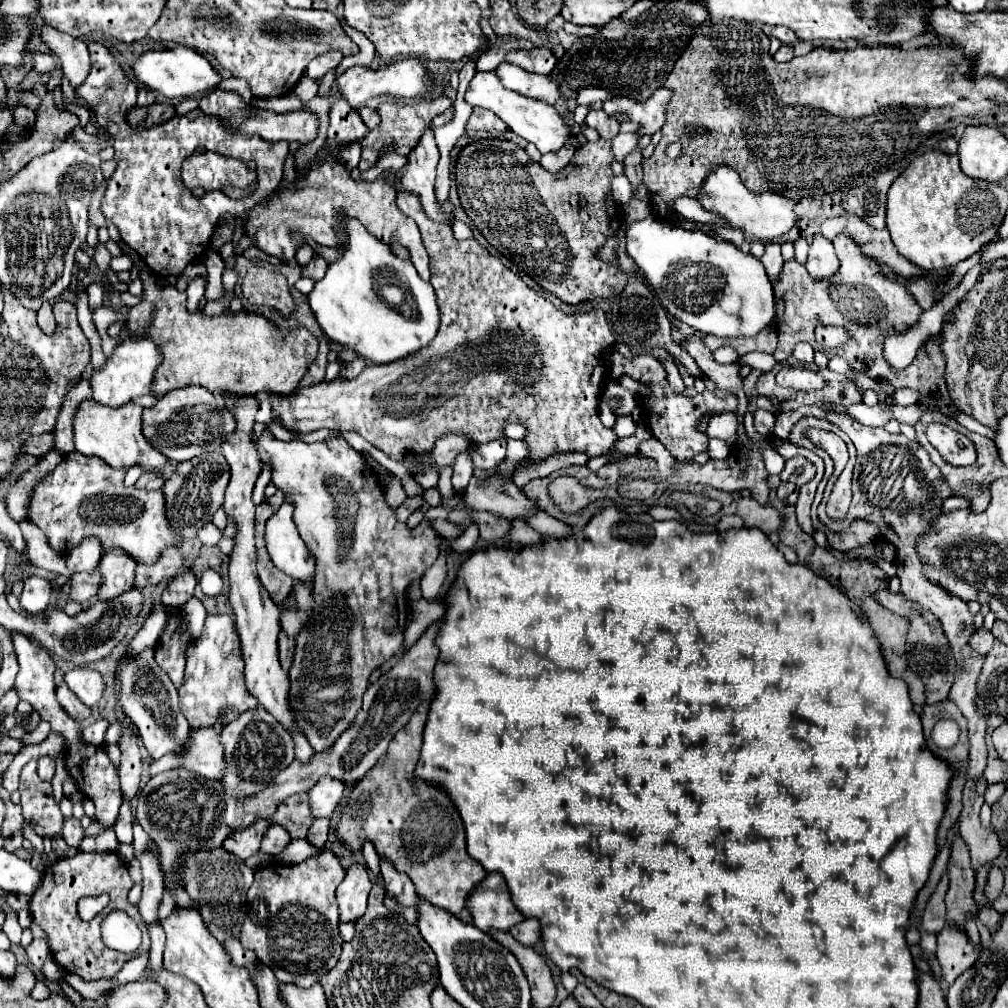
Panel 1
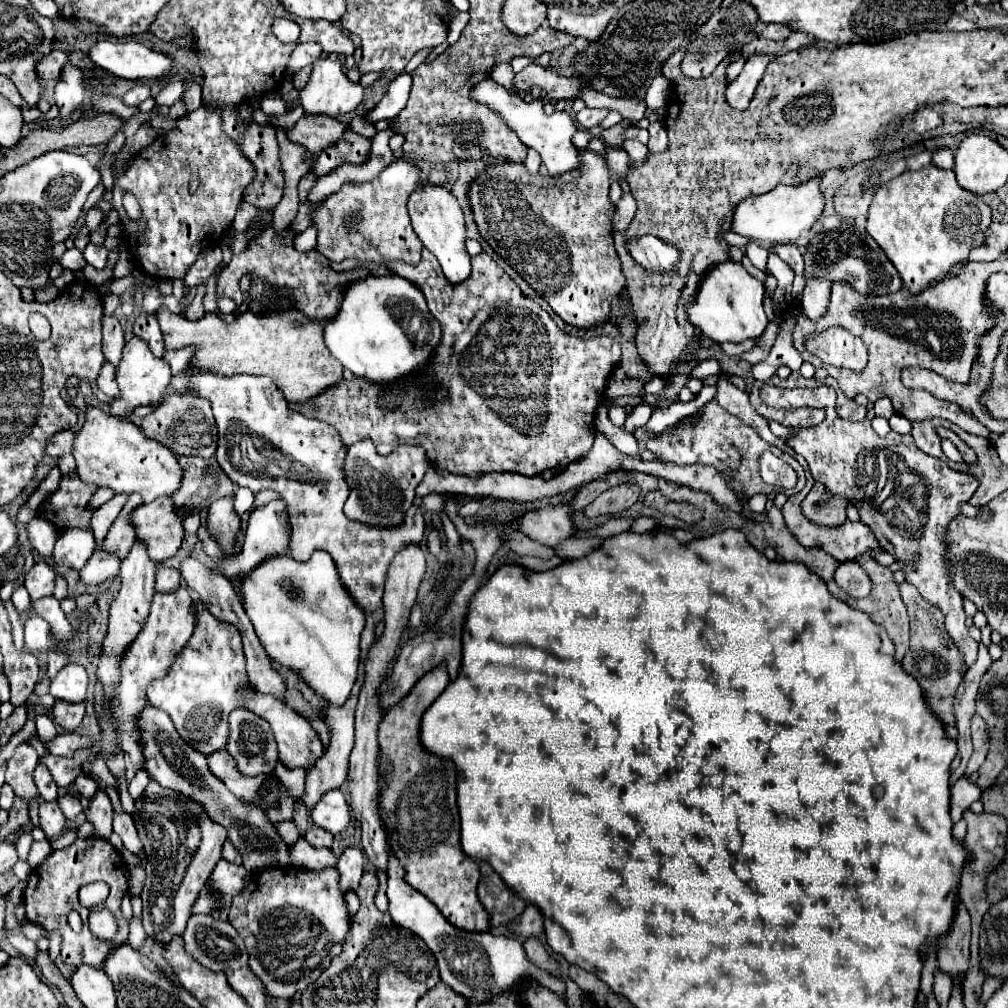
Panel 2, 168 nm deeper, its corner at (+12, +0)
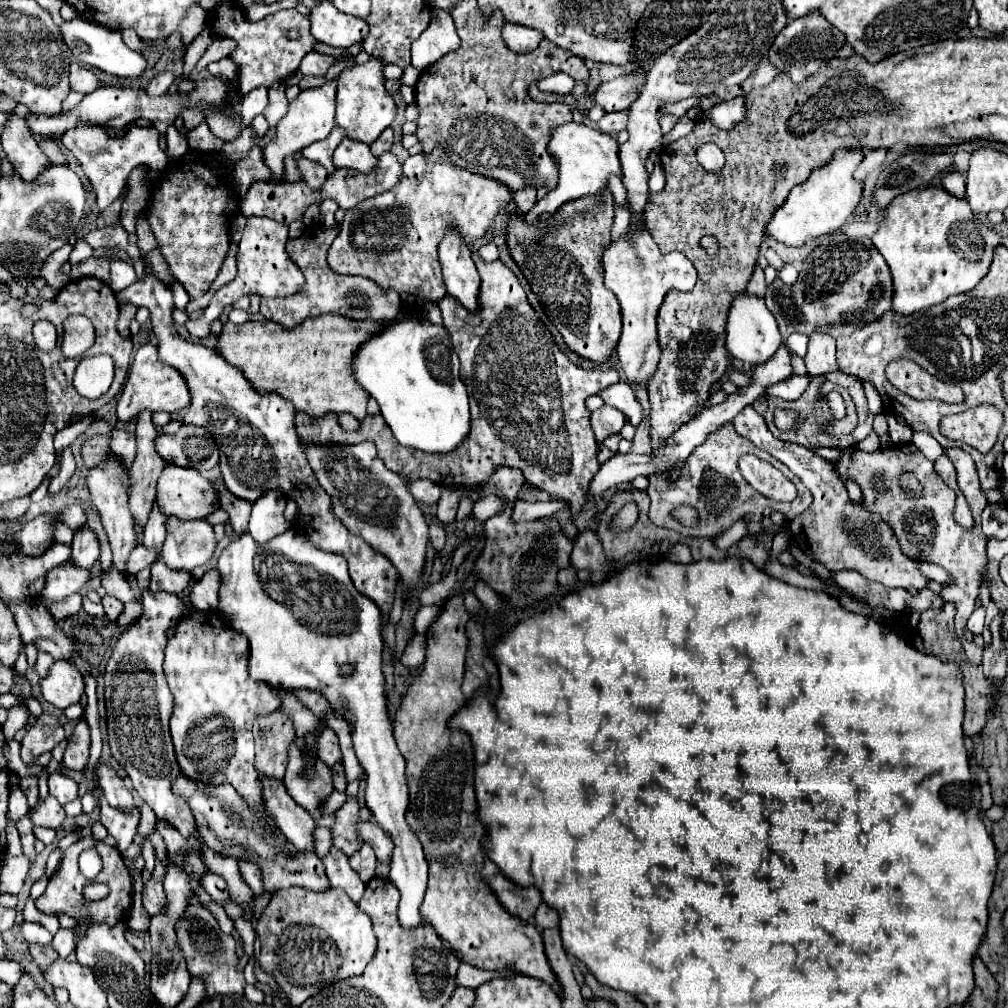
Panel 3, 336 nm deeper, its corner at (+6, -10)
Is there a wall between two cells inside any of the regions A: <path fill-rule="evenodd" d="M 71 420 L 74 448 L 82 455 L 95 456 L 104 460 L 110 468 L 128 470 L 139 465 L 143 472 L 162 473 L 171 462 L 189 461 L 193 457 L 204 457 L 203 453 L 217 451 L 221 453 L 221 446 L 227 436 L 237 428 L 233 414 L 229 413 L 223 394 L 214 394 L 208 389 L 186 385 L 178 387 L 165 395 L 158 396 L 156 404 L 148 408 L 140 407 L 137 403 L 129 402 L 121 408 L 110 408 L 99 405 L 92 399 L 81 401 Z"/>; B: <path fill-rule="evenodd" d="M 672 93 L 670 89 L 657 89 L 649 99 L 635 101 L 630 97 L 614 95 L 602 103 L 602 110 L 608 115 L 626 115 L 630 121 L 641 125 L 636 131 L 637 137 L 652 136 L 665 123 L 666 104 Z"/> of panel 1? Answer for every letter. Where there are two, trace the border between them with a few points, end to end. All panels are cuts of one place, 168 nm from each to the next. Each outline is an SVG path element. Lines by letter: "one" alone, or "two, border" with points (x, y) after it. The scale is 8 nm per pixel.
A: two, border (143, 408), (141, 412), (143, 436), (171, 461)
B: one

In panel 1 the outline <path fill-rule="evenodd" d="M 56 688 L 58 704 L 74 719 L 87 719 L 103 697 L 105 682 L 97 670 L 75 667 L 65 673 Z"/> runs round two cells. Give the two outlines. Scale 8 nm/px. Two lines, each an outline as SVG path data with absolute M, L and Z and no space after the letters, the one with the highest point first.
M75 667L65 673L63 678L71 692L88 708L96 709L103 697L105 682L97 670Z
M60 681L56 688L58 704L74 719L76 722L81 722L87 719L92 713L92 709L79 701L74 692L68 688L66 681Z

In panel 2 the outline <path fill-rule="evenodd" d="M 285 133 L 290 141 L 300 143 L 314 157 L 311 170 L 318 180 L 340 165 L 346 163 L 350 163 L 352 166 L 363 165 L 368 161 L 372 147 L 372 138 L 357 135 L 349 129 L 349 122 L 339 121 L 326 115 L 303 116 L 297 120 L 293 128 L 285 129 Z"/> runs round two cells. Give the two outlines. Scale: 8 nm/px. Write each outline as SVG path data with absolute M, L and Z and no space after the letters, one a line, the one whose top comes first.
M317 115L301 117L293 128L285 129L285 133L290 141L300 143L308 149L311 156L316 157L326 148L336 145L347 129L349 129L347 121Z
M347 129L336 145L326 148L325 151L321 151L314 157L312 173L319 180L340 165L346 163L350 163L352 166L363 165L368 161L371 147L372 138L362 137Z

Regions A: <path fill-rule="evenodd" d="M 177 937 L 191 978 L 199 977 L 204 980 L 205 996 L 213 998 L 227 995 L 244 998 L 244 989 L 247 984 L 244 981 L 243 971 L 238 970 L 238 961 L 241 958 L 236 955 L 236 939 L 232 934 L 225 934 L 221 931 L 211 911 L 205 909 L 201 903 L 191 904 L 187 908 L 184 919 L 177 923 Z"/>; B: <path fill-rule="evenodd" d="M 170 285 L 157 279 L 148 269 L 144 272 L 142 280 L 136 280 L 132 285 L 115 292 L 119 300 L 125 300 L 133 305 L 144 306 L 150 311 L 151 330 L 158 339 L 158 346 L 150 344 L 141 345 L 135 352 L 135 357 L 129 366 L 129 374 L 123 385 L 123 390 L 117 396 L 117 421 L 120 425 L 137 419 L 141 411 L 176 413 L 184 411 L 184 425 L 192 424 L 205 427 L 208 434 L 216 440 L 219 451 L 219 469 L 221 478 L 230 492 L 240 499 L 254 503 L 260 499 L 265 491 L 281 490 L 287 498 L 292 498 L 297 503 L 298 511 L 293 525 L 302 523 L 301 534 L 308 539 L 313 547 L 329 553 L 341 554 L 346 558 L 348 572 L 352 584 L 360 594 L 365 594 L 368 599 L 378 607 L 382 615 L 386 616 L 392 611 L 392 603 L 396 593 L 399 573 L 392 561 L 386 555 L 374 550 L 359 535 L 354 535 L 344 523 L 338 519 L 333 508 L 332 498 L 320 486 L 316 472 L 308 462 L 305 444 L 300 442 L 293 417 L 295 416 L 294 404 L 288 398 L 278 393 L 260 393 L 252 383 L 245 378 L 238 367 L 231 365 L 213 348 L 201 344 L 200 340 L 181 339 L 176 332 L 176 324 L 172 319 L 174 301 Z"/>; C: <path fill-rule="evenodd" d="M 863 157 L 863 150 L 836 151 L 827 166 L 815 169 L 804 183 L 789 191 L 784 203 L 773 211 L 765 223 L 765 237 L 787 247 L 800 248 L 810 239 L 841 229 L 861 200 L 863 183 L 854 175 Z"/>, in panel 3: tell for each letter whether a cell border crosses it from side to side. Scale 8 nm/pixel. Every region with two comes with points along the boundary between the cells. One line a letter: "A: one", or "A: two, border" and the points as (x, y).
A: one
B: two, border (157, 347), (157, 357), (172, 366), (184, 379), (189, 394), (189, 405), (183, 410)
C: one

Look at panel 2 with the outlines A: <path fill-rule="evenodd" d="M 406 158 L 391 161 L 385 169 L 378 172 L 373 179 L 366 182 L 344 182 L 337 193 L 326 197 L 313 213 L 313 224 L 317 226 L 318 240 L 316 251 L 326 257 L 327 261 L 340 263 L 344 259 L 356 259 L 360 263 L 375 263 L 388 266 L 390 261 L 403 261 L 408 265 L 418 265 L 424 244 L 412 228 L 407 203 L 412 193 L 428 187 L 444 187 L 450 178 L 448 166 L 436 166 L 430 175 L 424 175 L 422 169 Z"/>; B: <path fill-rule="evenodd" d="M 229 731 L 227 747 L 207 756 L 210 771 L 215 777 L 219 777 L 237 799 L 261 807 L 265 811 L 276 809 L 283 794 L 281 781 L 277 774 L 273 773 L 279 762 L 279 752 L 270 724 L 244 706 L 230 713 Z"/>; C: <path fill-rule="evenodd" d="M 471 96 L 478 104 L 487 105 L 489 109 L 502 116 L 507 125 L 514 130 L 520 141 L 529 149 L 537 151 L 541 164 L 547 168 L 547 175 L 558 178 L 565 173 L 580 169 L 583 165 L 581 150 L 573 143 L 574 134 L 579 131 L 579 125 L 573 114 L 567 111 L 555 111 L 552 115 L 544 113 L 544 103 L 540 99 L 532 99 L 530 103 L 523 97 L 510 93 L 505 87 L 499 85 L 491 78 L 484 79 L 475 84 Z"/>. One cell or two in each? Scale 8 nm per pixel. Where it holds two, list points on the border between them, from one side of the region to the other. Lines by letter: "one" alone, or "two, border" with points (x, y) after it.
A: one
B: two, border (226, 748), (225, 750), (234, 759), (237, 768), (241, 772), (247, 775), (272, 772)
C: one

